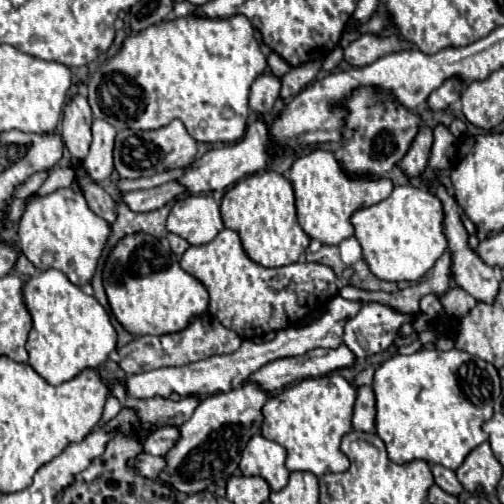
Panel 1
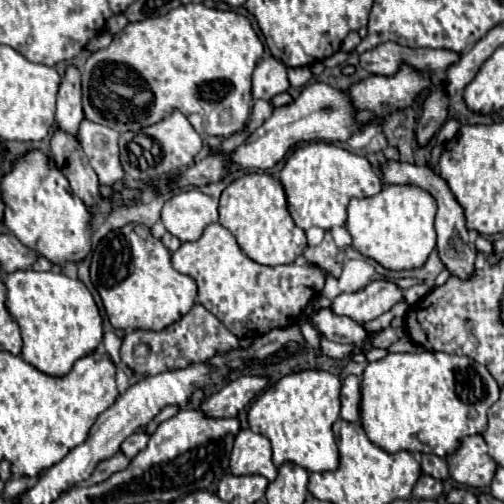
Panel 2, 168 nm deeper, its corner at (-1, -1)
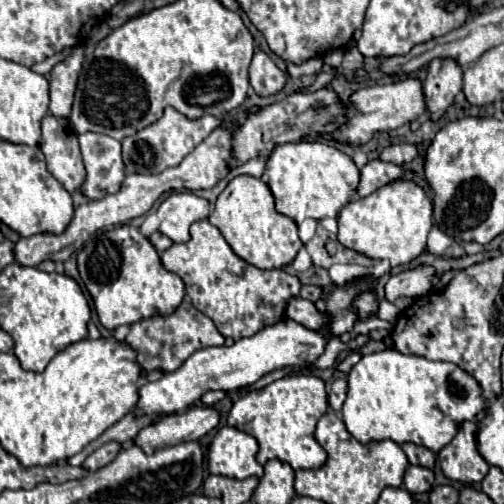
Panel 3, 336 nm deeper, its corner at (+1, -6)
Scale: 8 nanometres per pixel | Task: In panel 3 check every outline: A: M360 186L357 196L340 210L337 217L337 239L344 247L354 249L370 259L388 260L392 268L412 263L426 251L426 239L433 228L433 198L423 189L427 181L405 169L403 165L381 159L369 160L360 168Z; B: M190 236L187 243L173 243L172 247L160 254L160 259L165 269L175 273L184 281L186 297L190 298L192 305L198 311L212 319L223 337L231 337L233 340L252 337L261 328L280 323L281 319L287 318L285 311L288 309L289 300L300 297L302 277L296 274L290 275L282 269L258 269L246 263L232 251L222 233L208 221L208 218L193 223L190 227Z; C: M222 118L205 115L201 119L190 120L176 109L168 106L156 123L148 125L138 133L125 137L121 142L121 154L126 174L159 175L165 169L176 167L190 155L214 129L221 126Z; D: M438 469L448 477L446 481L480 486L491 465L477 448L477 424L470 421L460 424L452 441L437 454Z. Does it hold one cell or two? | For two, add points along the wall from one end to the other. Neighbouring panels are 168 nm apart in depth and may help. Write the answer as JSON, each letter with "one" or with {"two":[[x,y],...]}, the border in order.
{"A":{"two":[[422,187],[411,180],[399,178],[384,184],[370,194],[357,196]]},"B":"one","C":"one","D":"one"}

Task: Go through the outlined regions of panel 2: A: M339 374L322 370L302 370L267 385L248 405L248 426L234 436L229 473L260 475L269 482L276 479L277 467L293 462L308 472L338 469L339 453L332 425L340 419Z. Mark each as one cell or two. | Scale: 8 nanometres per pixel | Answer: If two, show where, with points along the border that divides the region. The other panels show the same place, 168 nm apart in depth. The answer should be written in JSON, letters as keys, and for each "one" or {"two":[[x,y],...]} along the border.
{"A":{"two":[[249,429],[256,433],[261,433],[269,441],[271,461],[276,467]]}}

